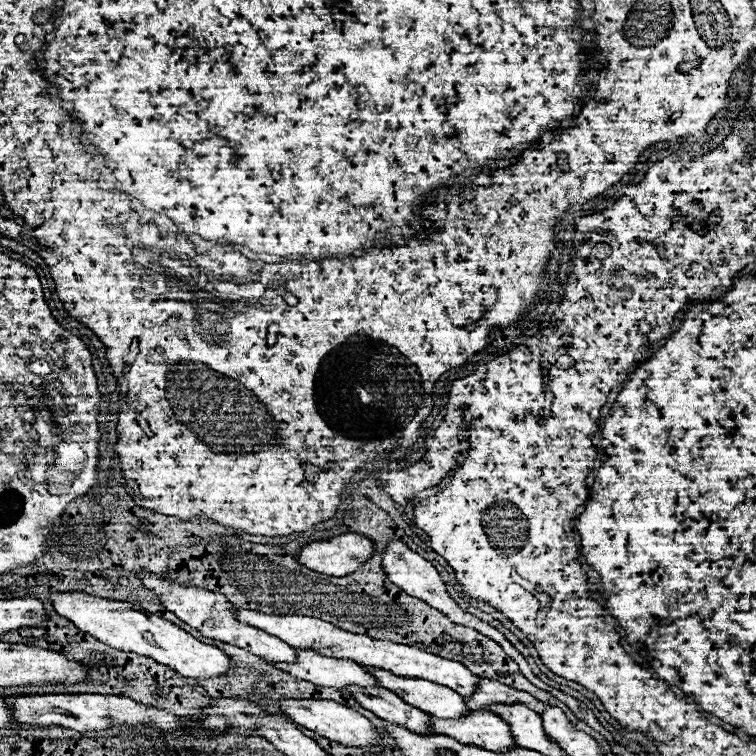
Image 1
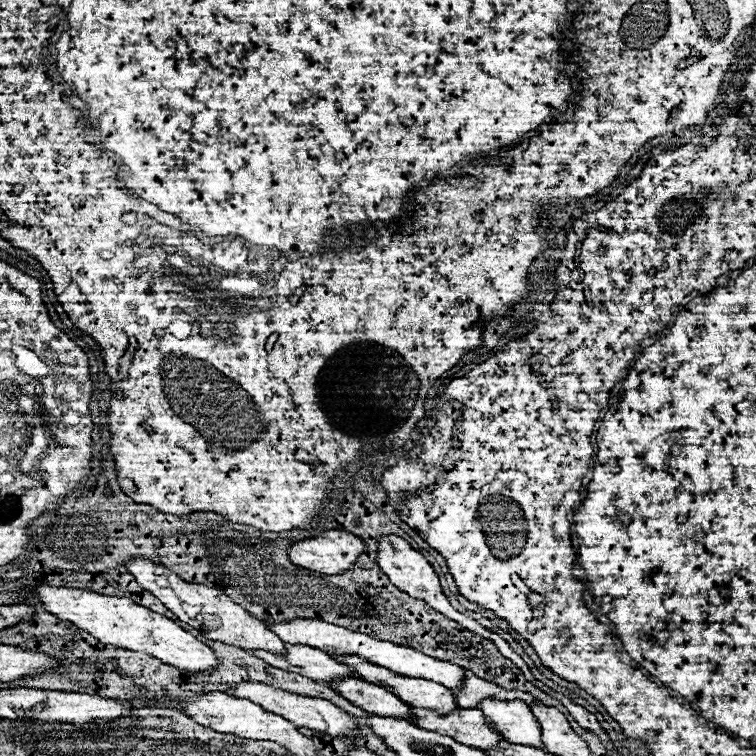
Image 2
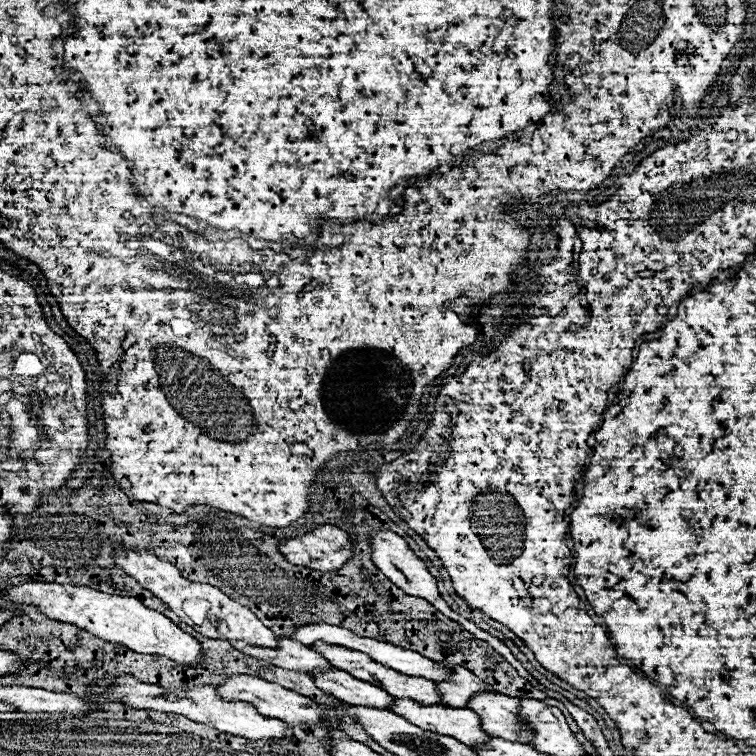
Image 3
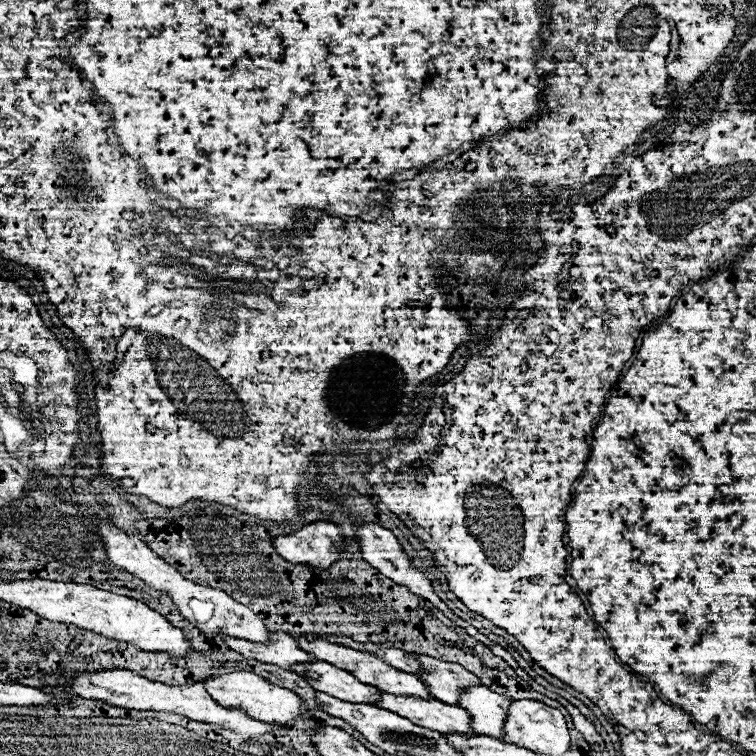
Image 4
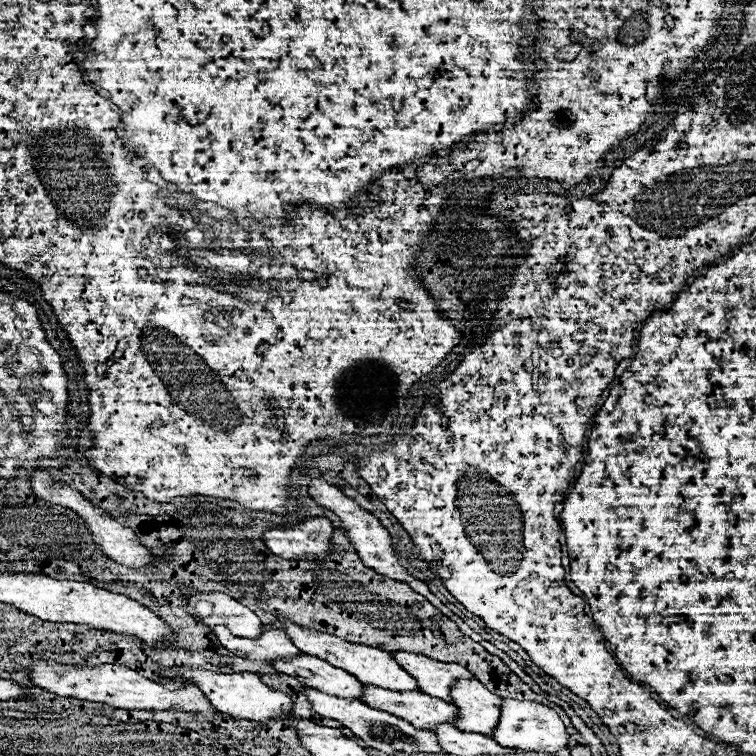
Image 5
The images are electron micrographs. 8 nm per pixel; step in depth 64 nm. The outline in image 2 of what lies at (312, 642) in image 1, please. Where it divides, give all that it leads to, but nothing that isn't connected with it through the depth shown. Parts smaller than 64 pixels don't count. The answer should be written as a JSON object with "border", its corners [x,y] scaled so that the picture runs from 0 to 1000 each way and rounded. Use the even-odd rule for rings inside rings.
{"border":[[[386,817],[378,823],[357,823],[352,828],[381,852],[413,854],[413,857],[421,857],[431,865],[471,865],[471,868],[481,870],[484,876],[492,876],[497,881],[508,881],[508,884],[519,886],[521,892],[542,894],[542,897],[571,897],[571,902],[582,902],[582,905],[593,907],[595,913],[608,913],[614,907],[614,884],[611,881],[563,868],[563,865],[558,865],[548,857],[540,857],[540,854],[526,854],[526,852],[513,849],[513,847],[497,847],[497,844],[484,841],[484,839],[463,836],[458,831],[434,825],[429,820],[421,820],[421,817]]]}

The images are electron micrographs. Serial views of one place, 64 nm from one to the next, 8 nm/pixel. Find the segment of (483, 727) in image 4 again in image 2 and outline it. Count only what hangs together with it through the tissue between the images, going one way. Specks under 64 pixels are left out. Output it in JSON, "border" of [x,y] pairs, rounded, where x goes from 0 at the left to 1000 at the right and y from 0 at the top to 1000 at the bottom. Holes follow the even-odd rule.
{"border":[[[640,926],[632,937],[640,939],[646,955],[651,955],[672,981],[722,992],[717,984],[714,958],[698,931],[688,926]]]}

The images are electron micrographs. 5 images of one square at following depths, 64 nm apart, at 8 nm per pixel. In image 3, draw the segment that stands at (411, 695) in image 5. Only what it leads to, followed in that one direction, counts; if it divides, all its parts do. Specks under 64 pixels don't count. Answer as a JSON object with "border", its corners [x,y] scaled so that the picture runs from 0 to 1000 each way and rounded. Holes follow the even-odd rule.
{"border":[[[524,923],[524,929],[519,931],[519,942],[540,950],[540,955],[556,960],[558,966],[593,971],[619,987],[643,984],[646,979],[651,979],[651,974],[638,966],[635,947],[622,937],[558,934],[537,923]]]}

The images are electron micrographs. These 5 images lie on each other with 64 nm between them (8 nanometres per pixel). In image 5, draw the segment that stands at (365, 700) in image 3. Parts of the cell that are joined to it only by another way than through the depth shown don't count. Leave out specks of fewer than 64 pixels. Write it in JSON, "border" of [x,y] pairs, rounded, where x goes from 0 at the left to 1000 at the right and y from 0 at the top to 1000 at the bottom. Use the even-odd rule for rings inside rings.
{"border":[[[399,865],[397,870],[386,870],[381,876],[360,876],[360,881],[376,892],[392,892],[402,907],[426,913],[431,918],[471,926],[476,926],[481,918],[481,905],[471,894],[407,865]]]}

